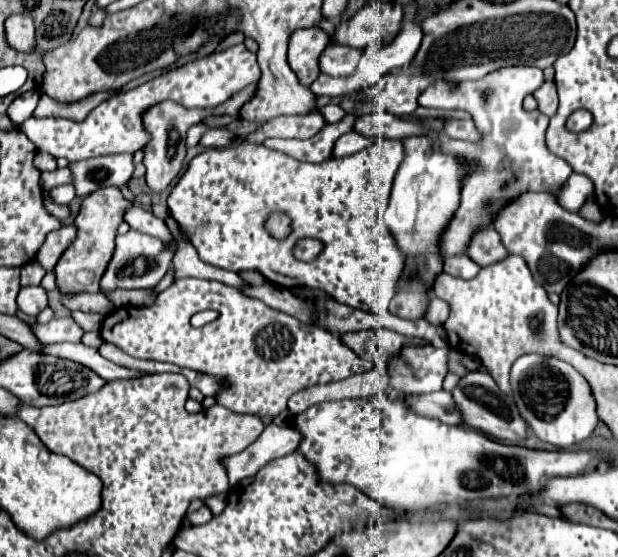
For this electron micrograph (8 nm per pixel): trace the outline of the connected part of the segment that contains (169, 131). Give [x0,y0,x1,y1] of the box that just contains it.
[142,83,257,193]

